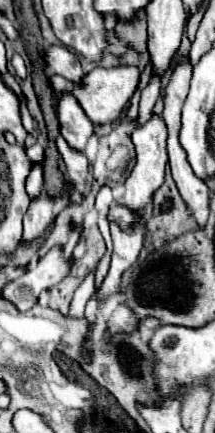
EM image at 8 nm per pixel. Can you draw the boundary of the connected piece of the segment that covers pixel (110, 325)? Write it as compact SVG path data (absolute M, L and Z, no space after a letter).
M119 305L107 321L107 333L131 333L137 327L137 319L127 305Z

